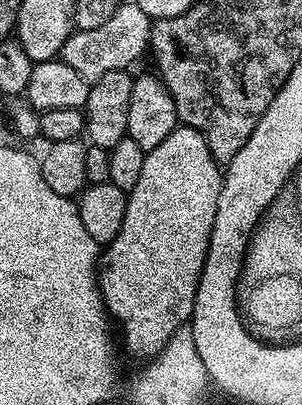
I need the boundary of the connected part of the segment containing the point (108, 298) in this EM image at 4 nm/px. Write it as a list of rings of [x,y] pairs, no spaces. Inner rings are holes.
[[[179,127],[171,131],[159,147],[146,152],[143,175],[139,175],[139,183],[127,193],[129,202],[123,227],[119,235],[104,246],[97,266],[101,298],[105,300],[110,318],[121,324],[121,337],[127,352],[146,359],[156,358],[177,330],[192,318],[222,180],[222,166],[211,155],[207,139],[194,129]]]

